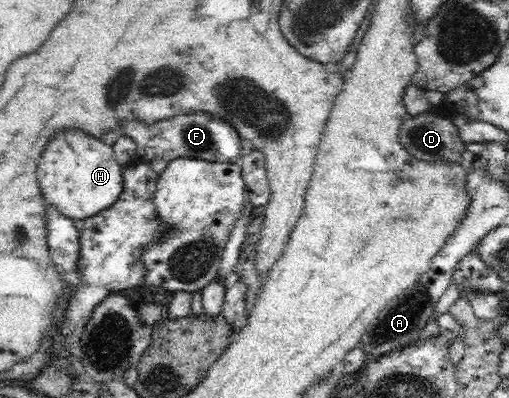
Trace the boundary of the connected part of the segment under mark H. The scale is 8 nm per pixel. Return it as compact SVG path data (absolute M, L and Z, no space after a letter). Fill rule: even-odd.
M65 129L55 133L47 151L43 151L37 179L51 206L55 205L66 217L87 219L114 203L122 191L124 177L112 146L87 133L77 133L77 129Z

